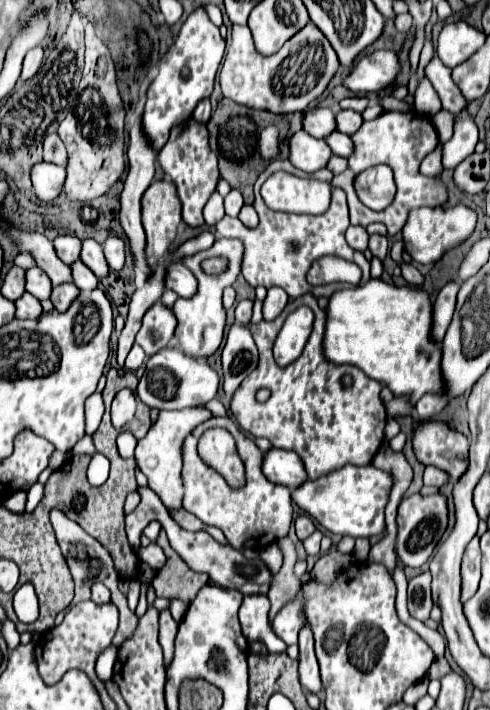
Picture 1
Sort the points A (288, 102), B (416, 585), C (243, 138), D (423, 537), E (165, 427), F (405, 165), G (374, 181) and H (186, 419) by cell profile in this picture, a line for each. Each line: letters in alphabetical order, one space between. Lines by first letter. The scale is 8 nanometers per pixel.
A
B
C
D
E H
F
G

